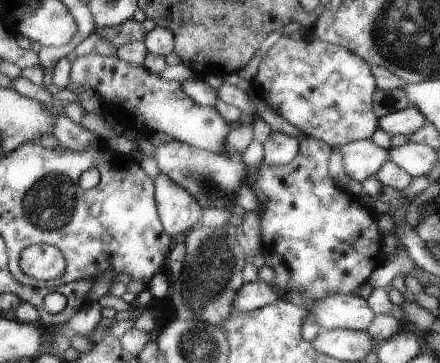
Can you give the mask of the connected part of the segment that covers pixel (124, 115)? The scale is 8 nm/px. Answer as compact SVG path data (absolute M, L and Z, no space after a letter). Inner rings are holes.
M97 54L77 57L70 67L70 80L72 83L67 89L78 93L81 88L91 88L102 99L106 115L114 117L122 126L135 130L139 135L150 137L156 132L165 133L165 135L169 135L174 140L196 148L205 149L214 154L229 157L235 156L230 155L228 145L226 144L226 139L233 128L230 127L227 119L213 106L195 103L190 97L187 97L183 93L179 82L164 80L161 76L148 72L145 67L130 64L117 57L108 58Z

